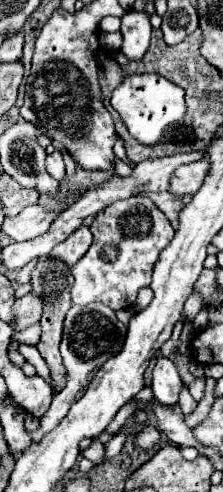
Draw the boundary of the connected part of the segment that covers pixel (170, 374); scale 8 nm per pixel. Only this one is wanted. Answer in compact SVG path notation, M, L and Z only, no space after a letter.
M157 358L153 368L153 398L163 406L175 406L179 402L179 392L183 388L183 380L169 358Z

